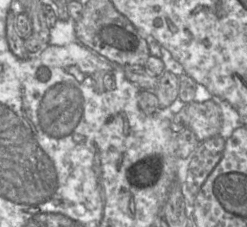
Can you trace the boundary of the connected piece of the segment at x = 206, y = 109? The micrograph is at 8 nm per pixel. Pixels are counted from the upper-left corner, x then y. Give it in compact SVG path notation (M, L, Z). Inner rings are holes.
M214 100L193 101L188 104L188 125L199 142L220 134L221 110Z

